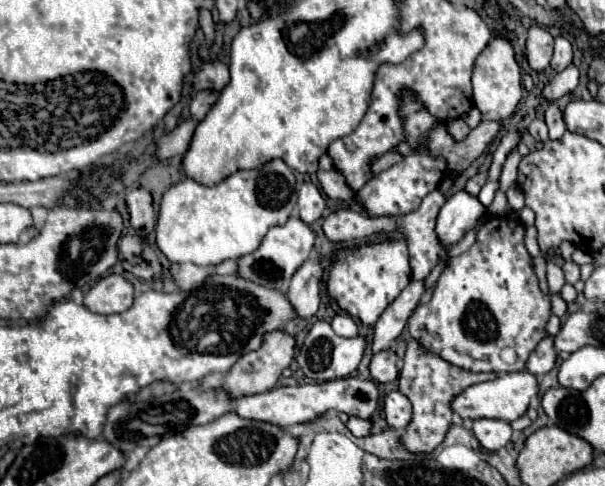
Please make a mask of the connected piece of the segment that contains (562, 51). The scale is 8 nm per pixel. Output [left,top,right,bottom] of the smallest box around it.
[551,36,573,72]

